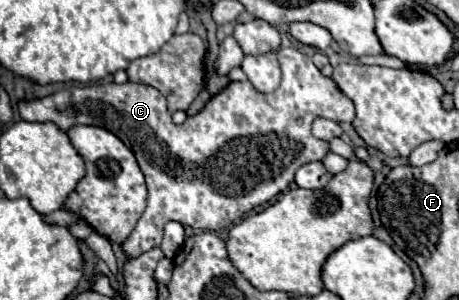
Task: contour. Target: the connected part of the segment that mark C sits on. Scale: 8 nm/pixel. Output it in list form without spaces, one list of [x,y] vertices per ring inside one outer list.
[[[281,48],[279,64],[283,70],[283,80],[275,92],[261,94],[253,88],[249,80],[229,82],[219,94],[211,96],[211,100],[199,114],[189,116],[181,126],[173,124],[165,98],[155,88],[137,82],[125,82],[119,86],[115,82],[85,88],[73,86],[41,100],[21,102],[19,114],[23,120],[29,122],[53,122],[61,130],[69,130],[75,124],[101,126],[111,130],[133,150],[141,172],[145,174],[149,198],[147,208],[139,218],[135,230],[119,248],[127,258],[137,258],[139,254],[161,244],[163,226],[171,220],[201,230],[223,230],[255,206],[273,200],[293,182],[295,172],[303,164],[321,160],[329,152],[329,144],[311,134],[311,122],[319,116],[337,122],[351,122],[355,118],[353,102],[337,88],[331,78],[323,76],[315,68],[309,56],[301,54],[295,48]]]

